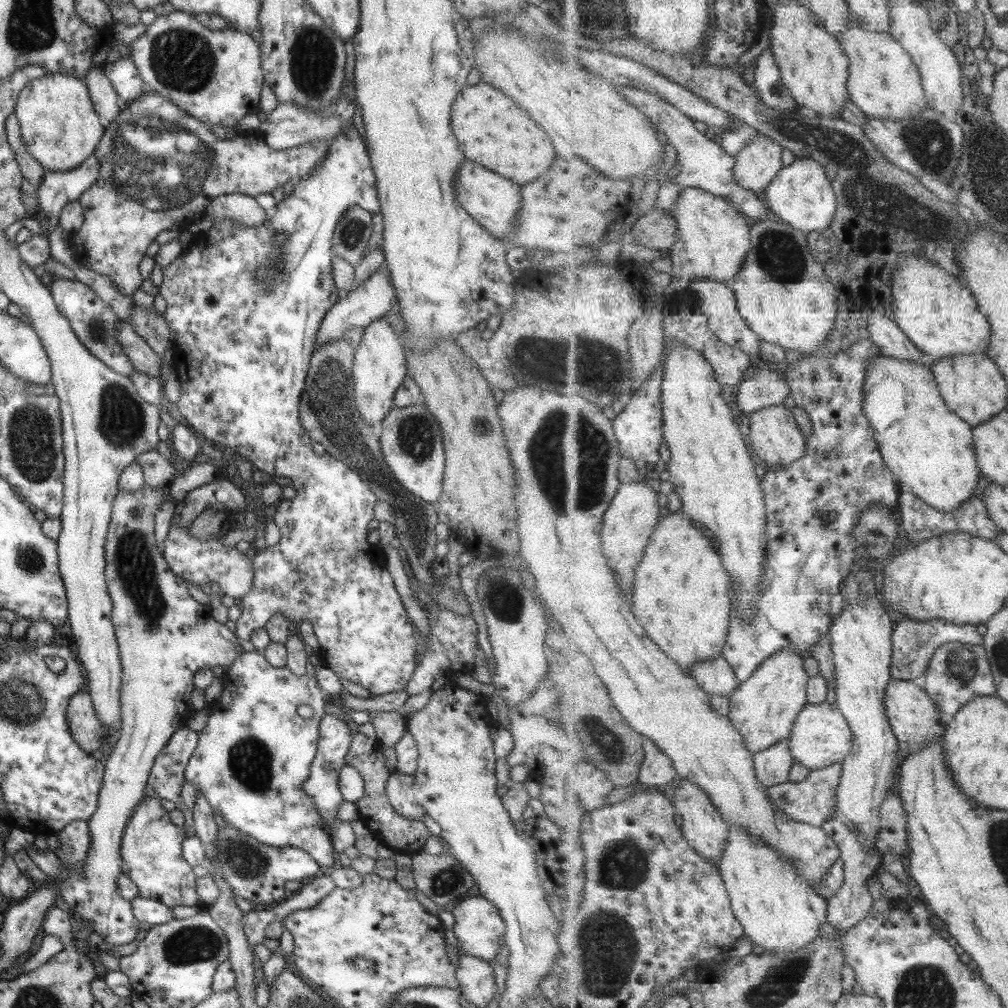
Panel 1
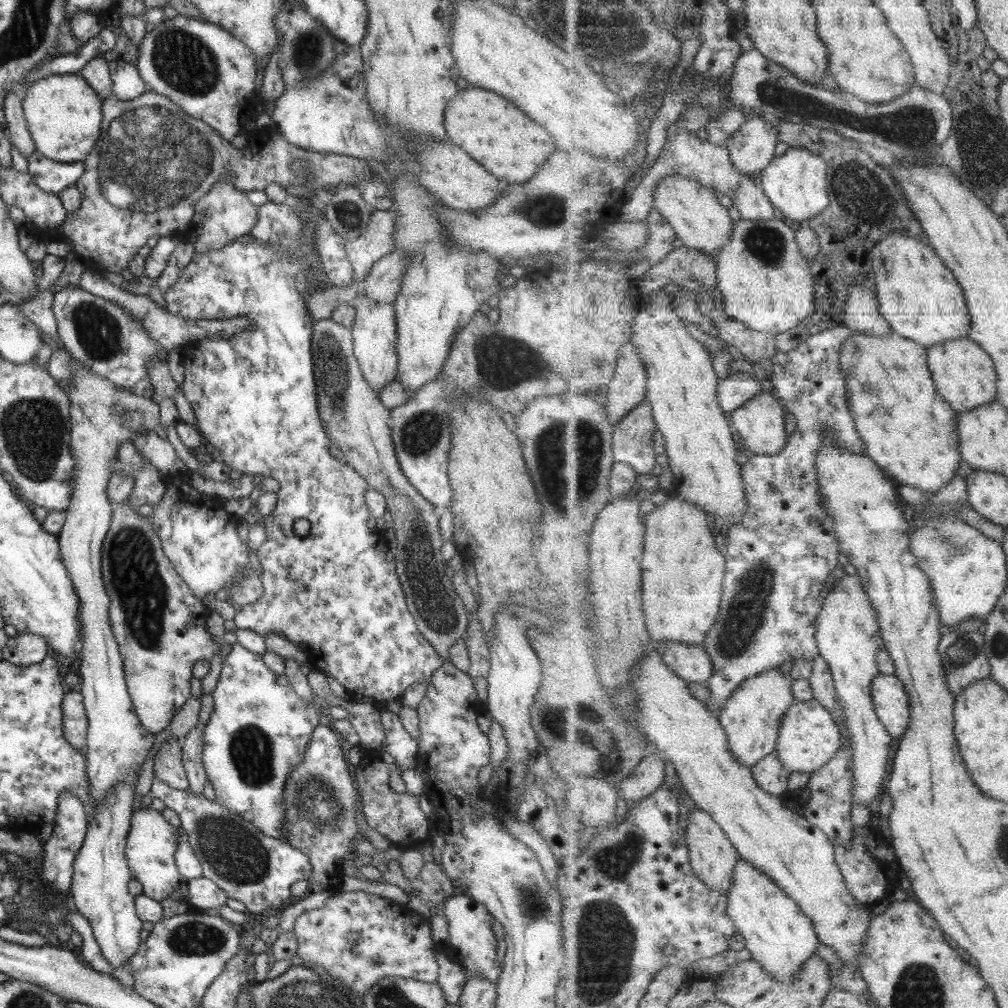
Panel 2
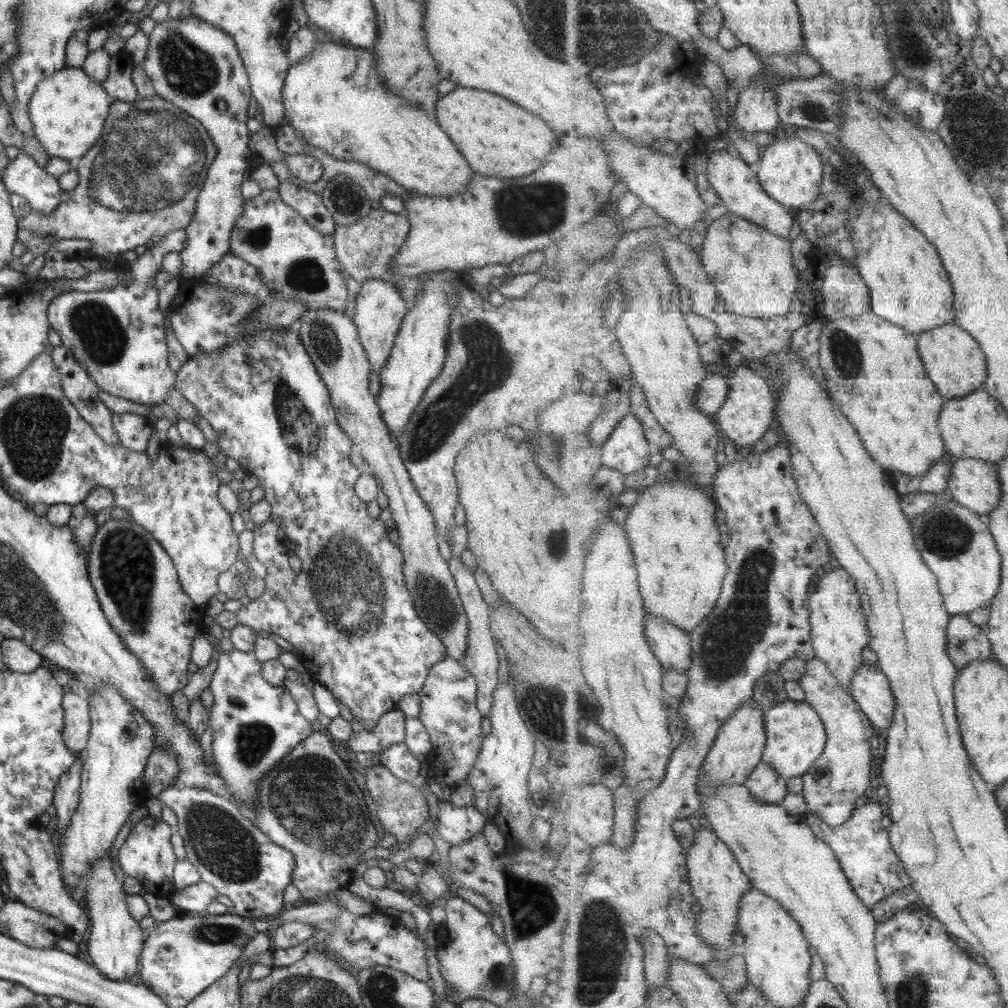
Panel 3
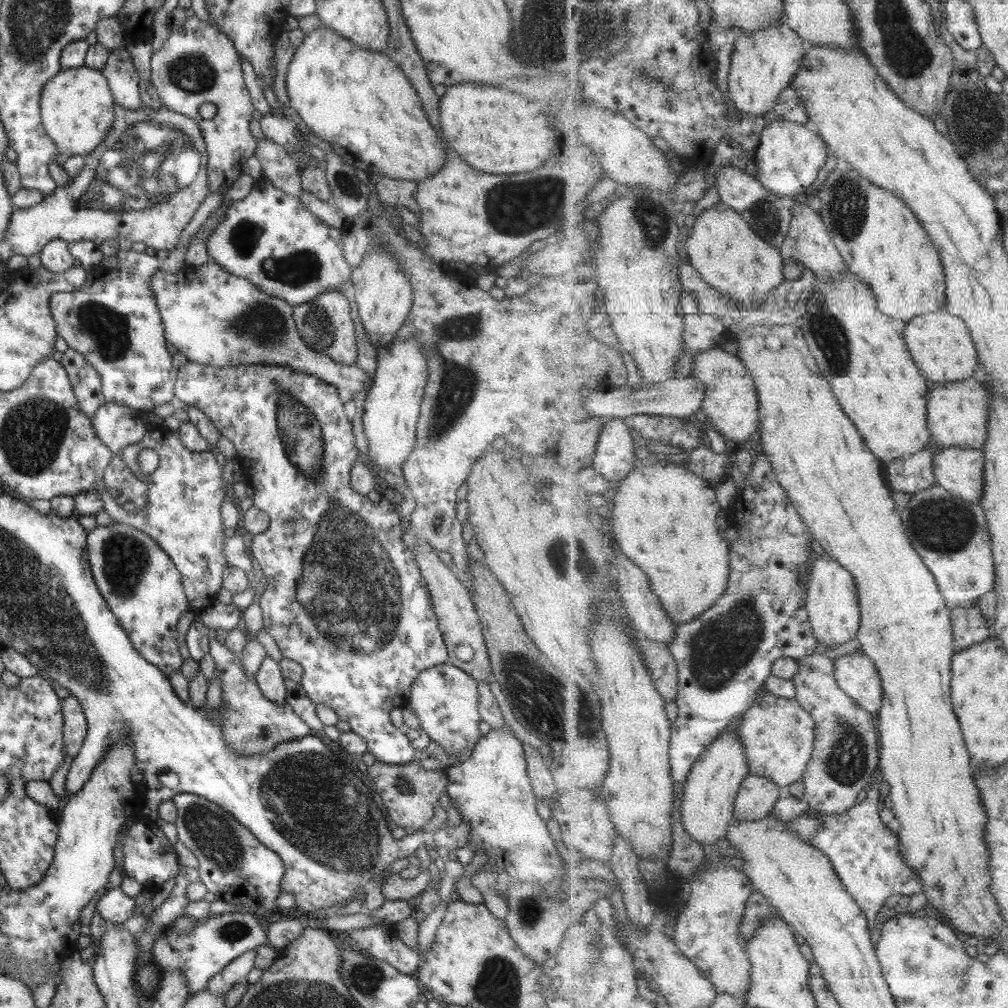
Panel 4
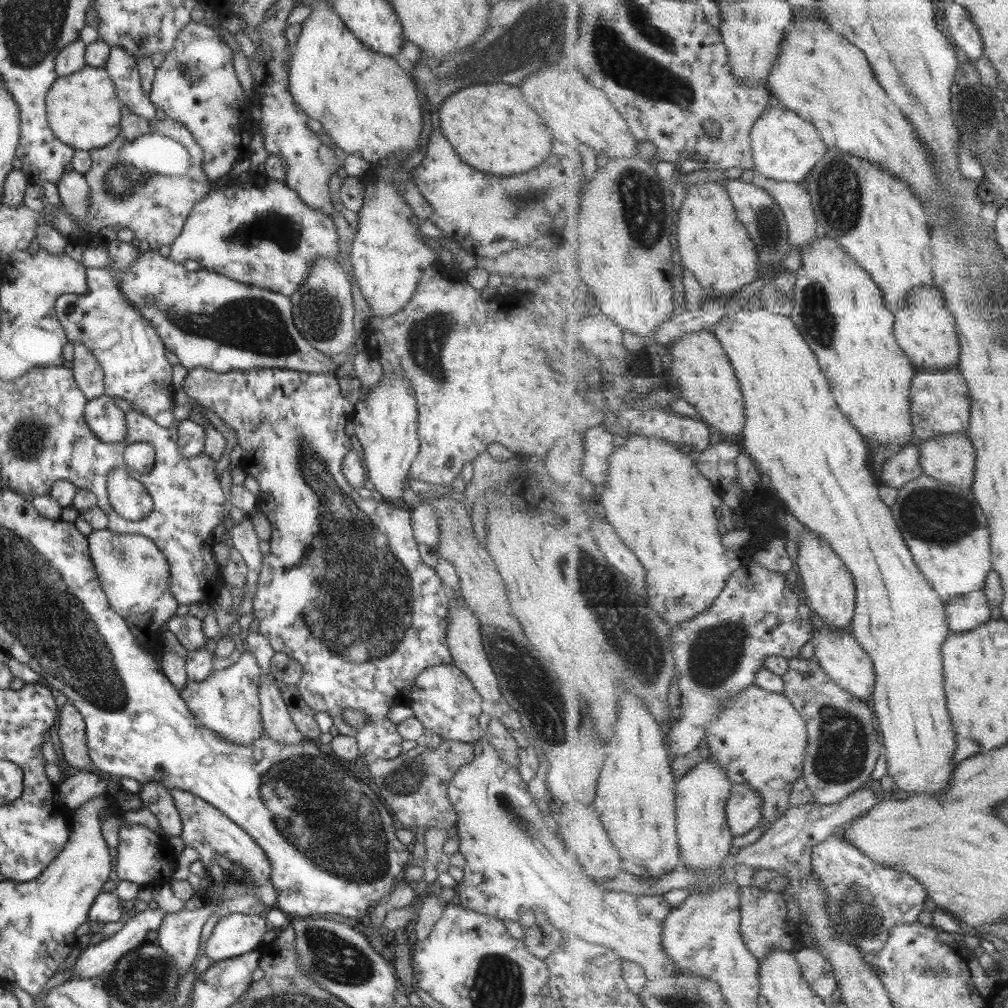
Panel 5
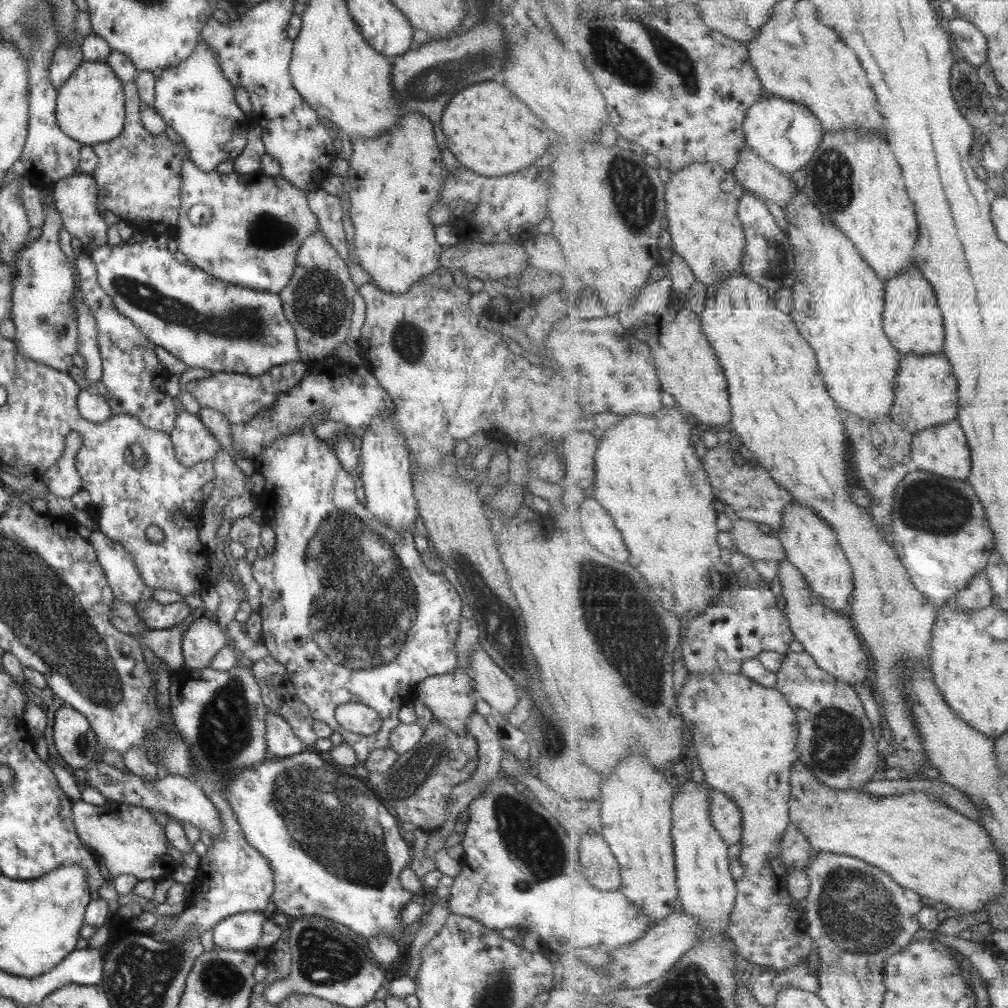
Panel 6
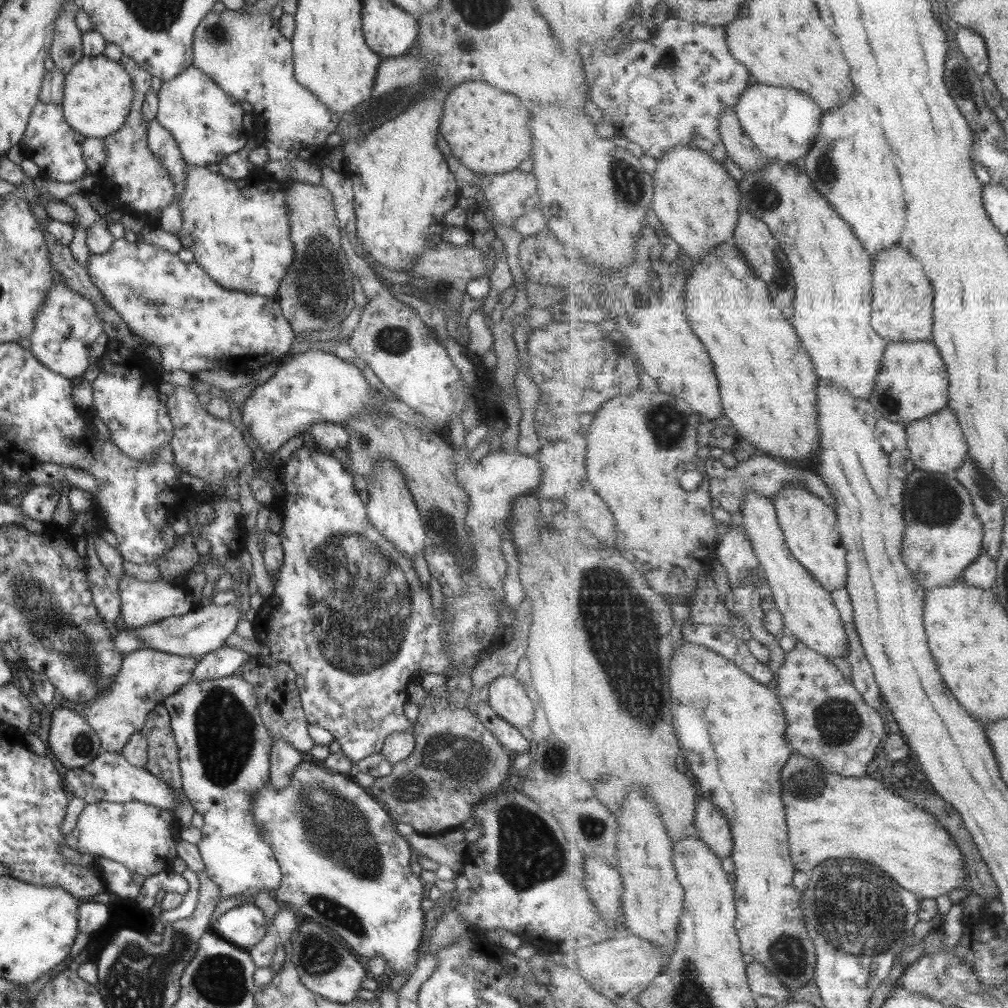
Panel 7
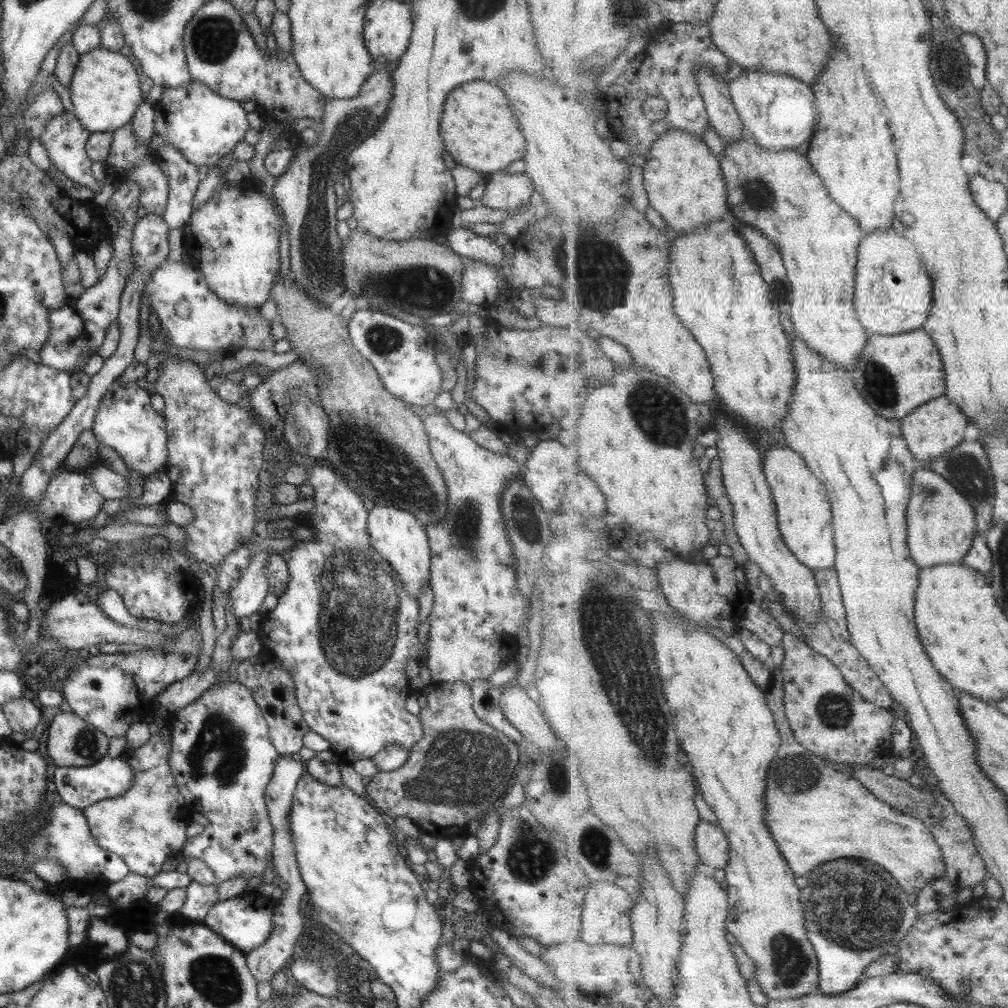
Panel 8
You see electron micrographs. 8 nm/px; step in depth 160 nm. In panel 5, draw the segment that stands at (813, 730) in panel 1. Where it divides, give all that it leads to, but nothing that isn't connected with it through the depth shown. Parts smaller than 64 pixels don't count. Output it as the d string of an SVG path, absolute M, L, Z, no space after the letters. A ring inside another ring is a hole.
M756 684L733 695L716 721L708 726L706 742L708 756L716 760L735 784L751 785L763 794L762 824L770 827L790 810L790 797L795 782L804 774L804 758L808 750L808 722L783 693L765 690Z

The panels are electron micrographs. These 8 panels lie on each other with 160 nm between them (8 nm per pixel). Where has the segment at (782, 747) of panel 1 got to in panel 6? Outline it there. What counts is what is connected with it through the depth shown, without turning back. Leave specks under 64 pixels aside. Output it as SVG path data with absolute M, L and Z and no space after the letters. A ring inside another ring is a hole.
M711 789L712 821L729 845L739 843L743 838L743 813L733 797Z

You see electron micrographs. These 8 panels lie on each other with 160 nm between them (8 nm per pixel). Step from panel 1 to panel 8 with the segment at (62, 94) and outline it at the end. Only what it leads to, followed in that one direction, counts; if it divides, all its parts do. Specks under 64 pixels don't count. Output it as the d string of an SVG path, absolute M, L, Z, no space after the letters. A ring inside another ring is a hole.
M99 46L80 54L68 88L74 117L90 133L115 131L128 124L143 101L139 76L133 63L119 52Z

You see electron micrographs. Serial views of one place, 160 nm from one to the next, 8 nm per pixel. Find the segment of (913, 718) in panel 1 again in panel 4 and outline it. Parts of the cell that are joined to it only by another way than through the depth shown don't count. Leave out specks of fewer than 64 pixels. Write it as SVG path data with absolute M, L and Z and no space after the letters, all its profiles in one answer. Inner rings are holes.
M862 651L839 657L836 679L857 704L878 716L884 705L884 685L876 663Z

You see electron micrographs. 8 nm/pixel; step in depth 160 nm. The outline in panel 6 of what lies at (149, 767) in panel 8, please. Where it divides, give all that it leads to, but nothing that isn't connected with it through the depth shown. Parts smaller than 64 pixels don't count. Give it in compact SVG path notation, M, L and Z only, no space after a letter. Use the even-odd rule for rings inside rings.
M81 800L72 804L71 820L81 845L93 857L103 858L105 868L113 877L132 874L139 881L149 879L153 882L169 878L177 862L169 856L163 827L155 822L155 818L134 805L115 802L104 805L92 806Z

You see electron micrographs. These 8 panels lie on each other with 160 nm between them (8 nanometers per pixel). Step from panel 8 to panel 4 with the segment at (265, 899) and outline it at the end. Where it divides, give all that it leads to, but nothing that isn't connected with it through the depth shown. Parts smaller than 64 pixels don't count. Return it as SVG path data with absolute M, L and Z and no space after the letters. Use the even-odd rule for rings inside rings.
M233 912L228 914L210 915L204 920L194 924L189 932L177 934L172 929L161 931L161 936L154 940L151 960L156 964L161 973L179 971L185 979L188 991L196 993L203 991L205 984L213 974L220 970L244 952L254 950L259 945L265 944L266 934L259 926L253 913Z

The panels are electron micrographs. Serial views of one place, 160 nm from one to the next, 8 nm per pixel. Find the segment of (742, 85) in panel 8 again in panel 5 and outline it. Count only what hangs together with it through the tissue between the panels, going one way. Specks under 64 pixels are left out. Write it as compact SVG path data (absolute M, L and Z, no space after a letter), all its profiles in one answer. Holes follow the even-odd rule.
M772 103L752 128L752 151L757 175L779 182L802 182L815 170L828 146L820 130L797 111Z

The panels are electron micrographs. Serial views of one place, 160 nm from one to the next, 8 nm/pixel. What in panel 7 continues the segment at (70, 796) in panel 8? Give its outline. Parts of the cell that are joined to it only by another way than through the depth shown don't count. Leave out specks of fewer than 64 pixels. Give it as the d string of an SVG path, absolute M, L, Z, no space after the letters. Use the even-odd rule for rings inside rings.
M99 752L98 755L82 768L68 769L62 777L63 789L85 802L85 804L100 801L123 803L137 801L173 812L179 804L173 795L173 789L167 787L163 781L149 774L144 768L132 766L121 753Z

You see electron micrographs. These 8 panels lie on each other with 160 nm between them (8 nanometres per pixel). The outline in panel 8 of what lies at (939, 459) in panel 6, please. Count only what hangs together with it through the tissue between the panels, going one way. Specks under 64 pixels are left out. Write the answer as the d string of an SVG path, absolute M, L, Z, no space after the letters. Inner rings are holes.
M945 394L913 409L907 417L902 418L901 422L908 447L916 455L921 467L928 468L934 460L953 450L965 440L965 428L969 425L969 418L961 407Z

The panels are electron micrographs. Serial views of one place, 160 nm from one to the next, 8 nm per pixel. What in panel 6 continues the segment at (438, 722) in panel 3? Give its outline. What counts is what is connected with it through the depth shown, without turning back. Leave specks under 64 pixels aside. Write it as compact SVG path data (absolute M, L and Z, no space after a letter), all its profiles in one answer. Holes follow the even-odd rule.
M455 670L439 676L429 676L418 682L415 698L422 702L433 718L450 731L465 731L465 719L474 709L475 696L468 671Z

